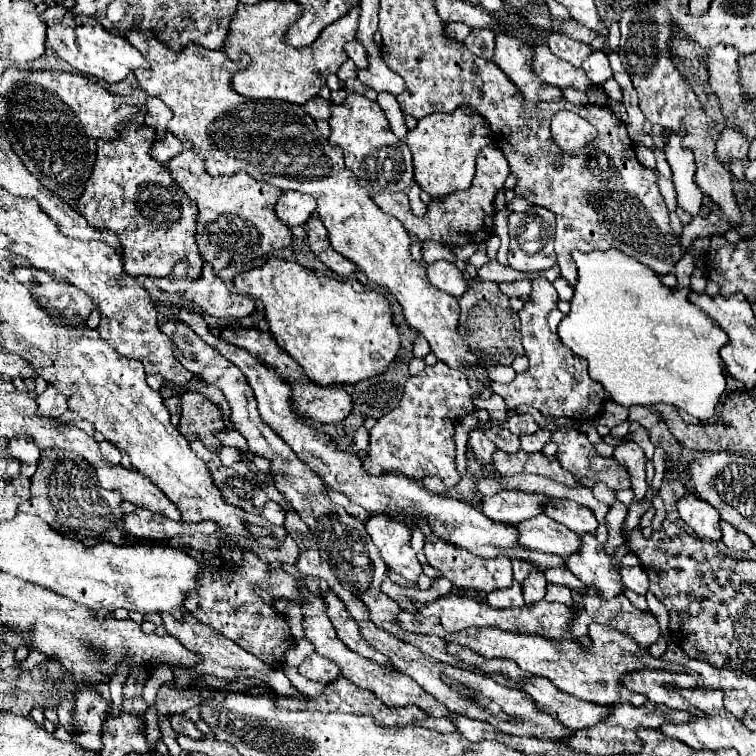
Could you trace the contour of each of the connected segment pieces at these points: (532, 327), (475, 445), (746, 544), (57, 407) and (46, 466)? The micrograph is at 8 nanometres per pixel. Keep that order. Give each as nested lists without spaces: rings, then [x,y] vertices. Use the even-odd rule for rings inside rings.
[[[542,276],[532,280],[532,294],[528,296],[524,308],[518,312],[528,370],[516,374],[516,378],[508,384],[492,382],[492,392],[504,398],[508,410],[520,404],[528,404],[546,418],[593,419],[602,411],[605,392],[601,384],[590,380],[586,360],[564,348],[558,334],[548,328],[548,312],[557,308],[558,302],[557,291],[551,282]]]
[[[478,422],[478,428],[468,434],[468,446],[484,462],[492,462],[492,454],[496,452],[496,444],[490,442],[488,436],[484,434],[488,428],[490,428],[490,422]]]
[[[722,522],[720,524],[720,528],[722,528],[722,542],[730,548],[730,550],[750,550],[754,544],[752,544],[752,540],[746,536],[746,534],[742,534],[742,532],[738,532],[732,524],[728,524],[728,522]]]
[[[50,384],[46,386],[46,390],[42,394],[36,396],[36,402],[38,402],[38,414],[40,416],[50,416],[50,418],[60,418],[66,410],[68,410],[68,404],[66,404],[66,396],[60,394],[56,388],[52,388]]]
[[[60,456],[58,462],[38,462],[34,476],[30,478],[30,506],[20,504],[20,512],[36,514],[56,532],[80,540],[82,544],[94,546],[100,542],[112,542],[122,546],[126,542],[124,536],[124,514],[120,504],[124,498],[116,490],[104,490],[96,484],[94,468],[84,458]]]

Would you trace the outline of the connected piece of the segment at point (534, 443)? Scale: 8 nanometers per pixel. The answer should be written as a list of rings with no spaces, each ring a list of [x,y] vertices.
[[[538,430],[536,434],[530,434],[530,436],[524,434],[524,436],[520,436],[520,442],[522,442],[522,450],[538,452],[550,442],[550,432],[548,430]]]

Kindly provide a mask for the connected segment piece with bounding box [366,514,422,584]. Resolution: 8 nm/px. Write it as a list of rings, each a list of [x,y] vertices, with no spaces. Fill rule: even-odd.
[[[372,516],[366,522],[366,530],[374,544],[378,546],[382,560],[402,574],[408,582],[416,584],[418,576],[422,574],[422,566],[416,558],[416,552],[410,546],[410,528],[392,520],[390,516]]]

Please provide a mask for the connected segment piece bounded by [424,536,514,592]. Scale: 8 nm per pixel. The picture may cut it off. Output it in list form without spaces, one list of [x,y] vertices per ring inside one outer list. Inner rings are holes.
[[[426,536],[424,554],[426,554],[428,564],[458,588],[474,588],[474,590],[482,590],[482,592],[494,592],[498,588],[508,588],[514,580],[512,578],[512,560],[508,556],[478,558],[478,556],[474,556],[454,544],[448,544],[436,536]]]

